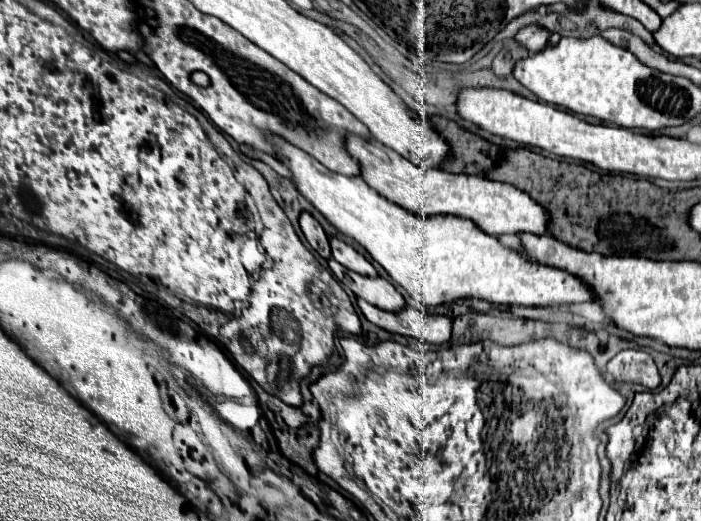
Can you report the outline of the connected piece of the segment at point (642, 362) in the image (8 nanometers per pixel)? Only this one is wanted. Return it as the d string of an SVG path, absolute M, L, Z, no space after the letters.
M635 349L619 351L607 363L607 373L615 381L639 383L639 385L645 385L647 389L655 389L661 383L661 377L653 359L645 351L635 351Z

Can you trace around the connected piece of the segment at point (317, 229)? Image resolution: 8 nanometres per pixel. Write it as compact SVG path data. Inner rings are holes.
M301 213L301 229L305 239L309 241L309 245L323 257L323 259L331 259L331 249L329 249L329 239L323 231L323 227L319 225L319 221L315 217L311 217L309 213Z

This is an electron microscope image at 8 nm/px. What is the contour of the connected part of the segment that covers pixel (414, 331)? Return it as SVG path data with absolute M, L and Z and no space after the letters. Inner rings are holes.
M357 299L357 303L371 323L391 333L415 337L427 343L445 343L451 339L453 317L449 315L425 315L413 307L403 307L397 313L389 313L375 305L369 305L363 299Z

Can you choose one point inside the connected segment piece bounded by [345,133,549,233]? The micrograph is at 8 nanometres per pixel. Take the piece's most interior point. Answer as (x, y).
(496, 207)

